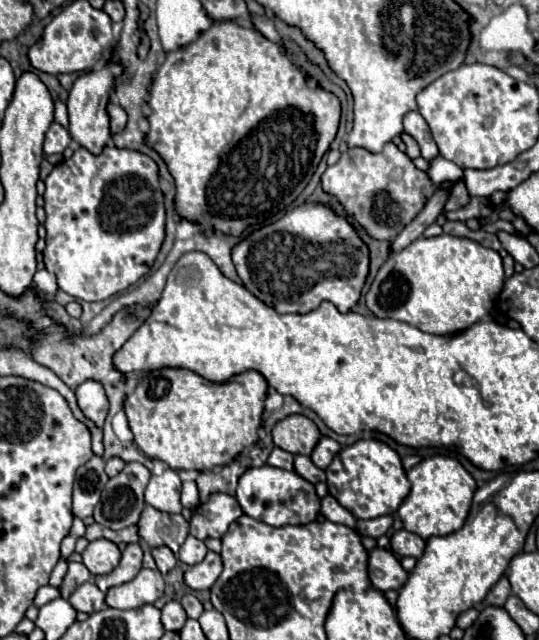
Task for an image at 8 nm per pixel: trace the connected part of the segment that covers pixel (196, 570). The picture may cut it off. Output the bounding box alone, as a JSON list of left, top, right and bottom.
[184,551,222,591]

